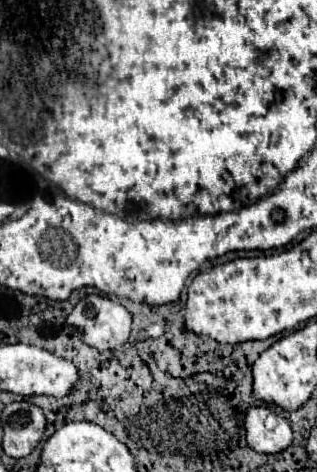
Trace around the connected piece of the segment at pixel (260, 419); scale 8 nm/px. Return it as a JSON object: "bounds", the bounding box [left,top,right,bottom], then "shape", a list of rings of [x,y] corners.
{"bounds":[245,407,293,453],"shape":[[[253,407],[245,417],[247,445],[257,453],[285,451],[293,441],[289,421],[269,407]]]}

